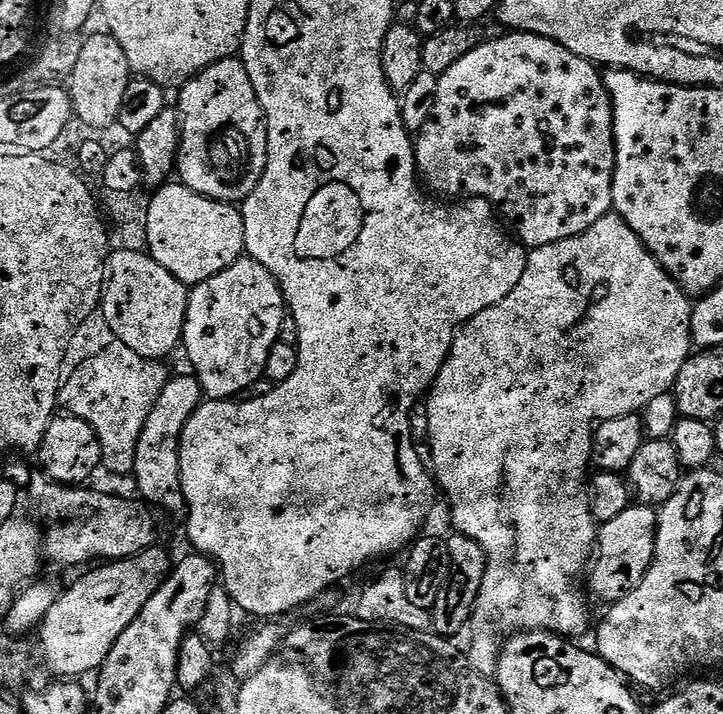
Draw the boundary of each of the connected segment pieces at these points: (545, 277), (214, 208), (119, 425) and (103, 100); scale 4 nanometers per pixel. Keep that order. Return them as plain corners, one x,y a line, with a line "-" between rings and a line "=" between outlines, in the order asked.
609,214
594,222
590,230
574,238
531,249
528,252
528,269
522,274
522,282
518,282
518,286
514,286
514,290
510,290
510,294
506,294
502,302
482,310
482,314
470,318
457,332
450,354
426,396
430,418
426,444
427,447
432,447
431,467
434,469
434,479
443,495
445,492
452,503
455,531
480,543
484,556
488,559
482,590
476,599
476,609
472,611
472,645
466,648
467,658
474,670
478,670
478,674
495,677
496,667
500,664
502,641
517,632
555,632
557,636
576,638
579,632
587,630
589,597
580,593
576,579
585,575
598,544
598,525
592,513
590,471
588,472
592,464
592,434
601,420
643,413
645,406
652,399
658,398
658,394
666,394
675,389
682,366
694,352
690,330
692,305
693,301
688,293
656,261
654,254
648,252
640,236
623,218
=
169,182
153,191
148,201
148,242
146,251
149,256
153,256
165,268
170,270
170,274
174,274
174,278
178,278
182,283
195,286
206,282
206,278
214,278
214,274
218,274
222,270
226,270
235,262
245,255
244,250
244,214
243,211
235,204
224,204
221,200
211,200
202,194
198,194
194,190
190,190
182,182
=
117,340
102,354
89,357
81,364
63,383
59,405
69,415
88,421
93,426
101,444
103,469
127,477
134,468
142,427
157,404
159,394
165,389
166,382
171,379
171,371
168,372
167,363
142,358
130,346
=
107,31
88,36
82,46
82,54
75,63
74,70
66,80
66,95
72,105
77,121
92,128
108,128
120,119
122,100
126,98
126,86
133,79
132,68
126,62
122,46

